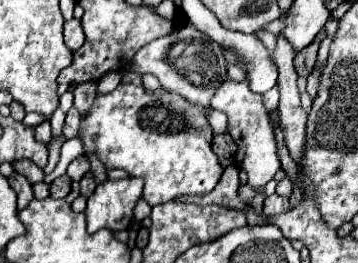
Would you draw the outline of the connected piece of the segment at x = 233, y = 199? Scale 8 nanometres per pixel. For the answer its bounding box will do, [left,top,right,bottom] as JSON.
[179,166,247,214]

